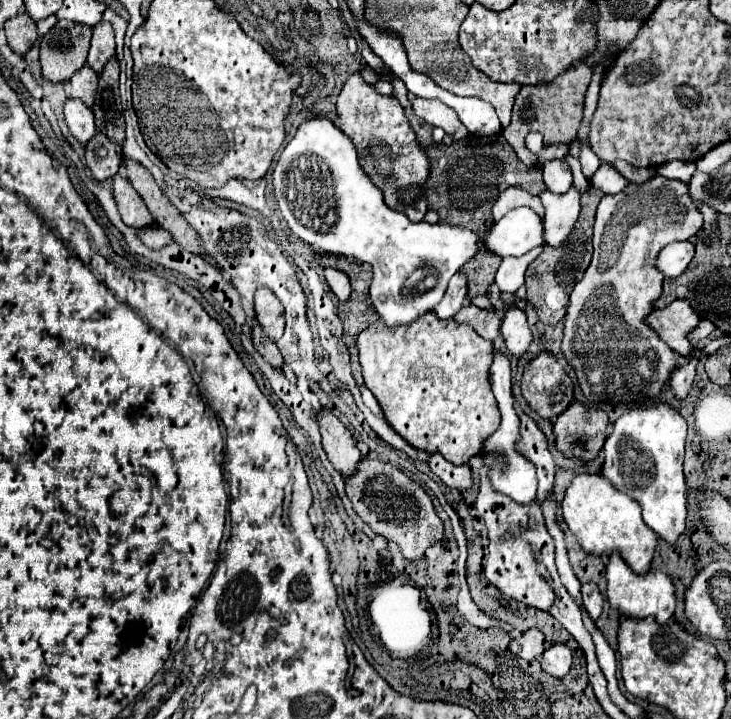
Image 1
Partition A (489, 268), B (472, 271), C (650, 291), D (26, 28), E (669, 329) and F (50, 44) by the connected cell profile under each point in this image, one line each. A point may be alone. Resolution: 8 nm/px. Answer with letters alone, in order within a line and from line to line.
A B
C
D
E
F

